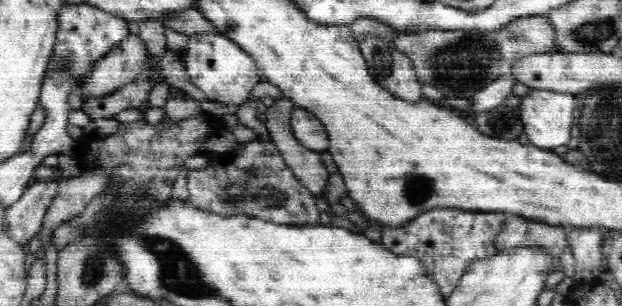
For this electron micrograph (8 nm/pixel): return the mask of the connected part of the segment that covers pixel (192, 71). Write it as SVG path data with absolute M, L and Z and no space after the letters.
M219 33L196 34L195 37L189 37L186 57L183 58L179 54L177 57L183 61L189 80L196 86L196 93L207 100L220 102L223 105L247 104L251 90L261 80L260 69L257 68L257 63L251 55L244 52L243 48L240 48L233 40Z

